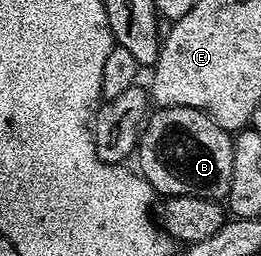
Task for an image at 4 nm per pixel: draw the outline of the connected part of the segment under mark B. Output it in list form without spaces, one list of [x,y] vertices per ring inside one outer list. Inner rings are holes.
[[[159,108],[151,112],[138,139],[137,168],[155,194],[167,197],[226,199],[232,183],[234,138],[199,109]]]

